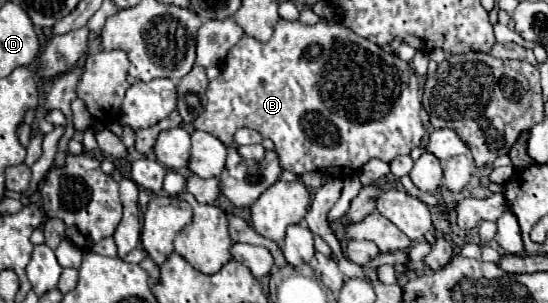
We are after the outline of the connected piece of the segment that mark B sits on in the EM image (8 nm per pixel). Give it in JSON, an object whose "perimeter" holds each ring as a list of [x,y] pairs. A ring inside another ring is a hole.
{"perimeter":[[[279,20],[269,42],[259,42],[243,34],[243,38],[229,50],[221,76],[217,76],[207,88],[205,112],[193,122],[193,126],[195,130],[217,136],[227,146],[233,142],[233,134],[239,128],[255,128],[265,138],[273,140],[281,168],[293,174],[317,170],[325,176],[345,178],[361,170],[371,158],[389,164],[397,156],[409,154],[415,146],[421,146],[421,138],[425,136],[419,118],[421,100],[417,76],[401,58],[397,58],[395,66],[395,58],[395,54],[385,52],[381,46],[349,32],[343,24],[319,20],[309,26],[299,20]]]}

